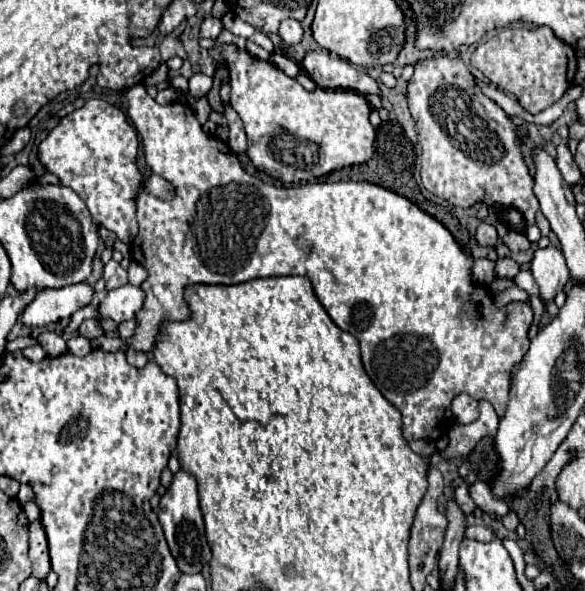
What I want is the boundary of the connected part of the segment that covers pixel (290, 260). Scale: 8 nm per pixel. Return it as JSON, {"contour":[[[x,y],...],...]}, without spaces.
{"contour":[[[139,83],[131,89],[125,91],[127,103],[129,103],[129,119],[135,125],[137,133],[143,139],[143,149],[145,149],[145,161],[151,167],[153,173],[165,177],[167,181],[171,181],[171,185],[175,187],[177,195],[171,201],[163,201],[157,199],[153,195],[139,195],[137,199],[137,221],[139,221],[139,233],[135,237],[135,243],[131,247],[133,259],[137,263],[141,263],[147,271],[147,279],[141,283],[141,289],[145,291],[145,303],[139,309],[139,313],[135,315],[137,319],[137,329],[133,333],[131,339],[115,339],[115,337],[107,337],[101,335],[97,339],[91,341],[93,349],[103,349],[103,351],[127,351],[129,345],[147,353],[153,349],[157,333],[159,333],[159,325],[169,319],[169,321],[181,321],[189,317],[189,307],[185,305],[183,299],[183,289],[187,285],[193,283],[207,283],[207,285],[233,285],[233,283],[243,283],[243,281],[251,281],[255,277],[269,277],[269,275],[307,275],[313,283],[313,289],[321,301],[321,305],[325,307],[325,311],[329,313],[329,317],[347,333],[355,335],[359,345],[361,345],[361,357],[363,357],[363,367],[367,371],[367,375],[371,377],[371,381],[375,383],[375,387],[383,393],[383,397],[393,403],[401,415],[403,415],[403,437],[407,441],[413,439],[439,439],[443,435],[447,435],[449,427],[451,427],[451,401],[455,399],[455,395],[461,393],[469,393],[473,399],[481,401],[489,401],[495,408],[498,417],[503,417],[505,413],[505,405],[509,399],[509,379],[511,379],[511,371],[515,367],[515,363],[519,363],[523,359],[523,355],[529,349],[529,329],[533,323],[533,309],[529,303],[509,303],[505,307],[495,307],[493,297],[489,290],[473,284],[473,257],[465,255],[463,247],[457,243],[457,239],[451,235],[451,231],[447,227],[441,225],[441,221],[437,221],[435,217],[427,215],[425,211],[421,211],[415,203],[411,203],[407,197],[401,197],[381,185],[375,183],[355,183],[355,181],[339,181],[339,183],[307,183],[307,185],[299,185],[299,187],[275,187],[269,185],[265,181],[261,181],[259,177],[249,175],[237,155],[219,139],[211,137],[209,133],[205,133],[199,125],[199,121],[195,119],[193,111],[187,105],[181,105],[181,101],[169,103],[169,105],[159,105],[155,99],[151,99],[145,91],[145,87]]]}

